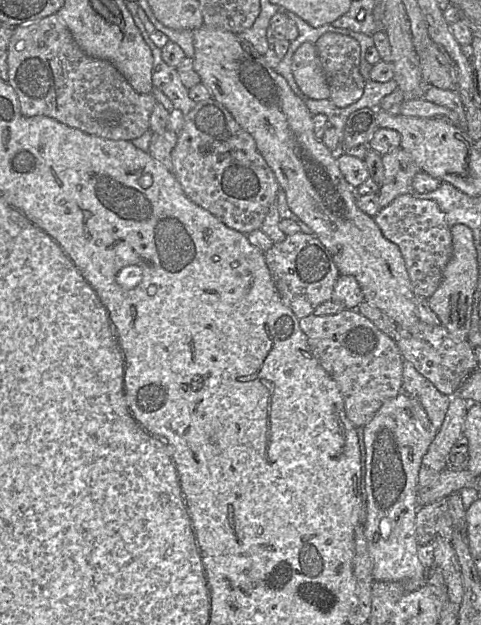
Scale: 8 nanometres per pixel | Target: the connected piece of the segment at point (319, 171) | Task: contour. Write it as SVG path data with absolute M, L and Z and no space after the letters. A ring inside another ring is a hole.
M204 24L193 33L193 64L201 84L210 90L212 99L224 105L236 122L254 138L258 151L272 169L280 189L285 192L289 208L312 229L313 234L328 249L339 274L354 276L360 285L364 300L383 311L399 329L416 324L419 319L415 296L401 251L396 244L383 236L374 218L357 207L356 189L341 173L337 153L333 153L322 141L316 139L313 114L306 104L293 92L286 79L269 67L263 55L239 34Z

